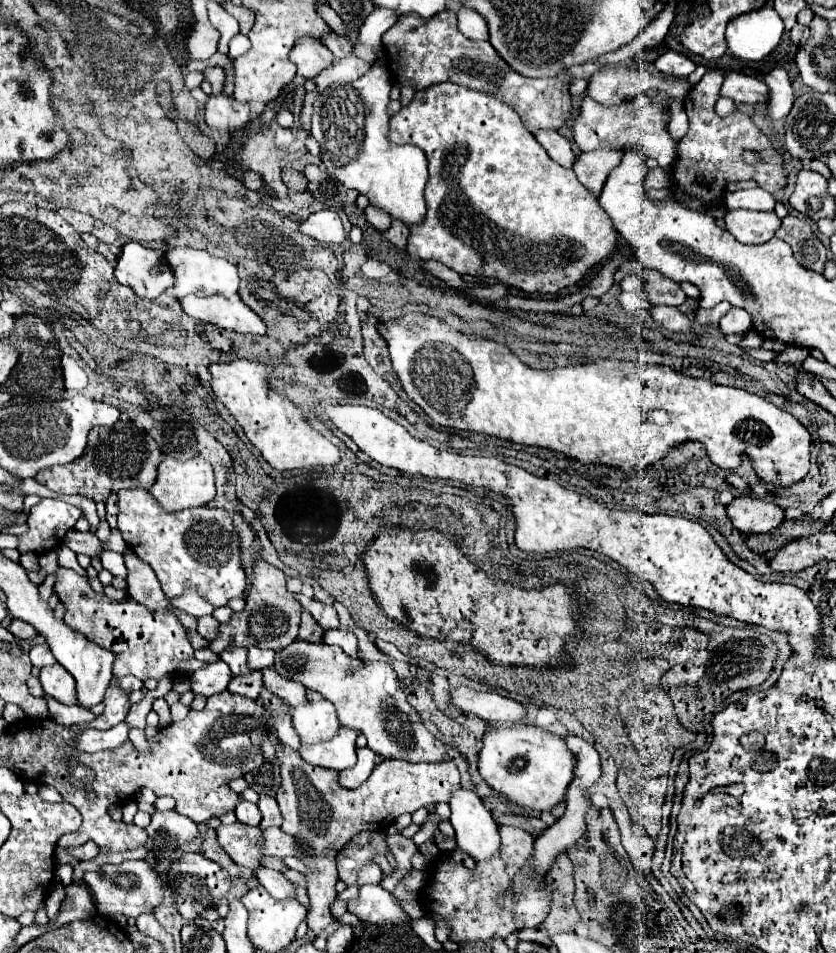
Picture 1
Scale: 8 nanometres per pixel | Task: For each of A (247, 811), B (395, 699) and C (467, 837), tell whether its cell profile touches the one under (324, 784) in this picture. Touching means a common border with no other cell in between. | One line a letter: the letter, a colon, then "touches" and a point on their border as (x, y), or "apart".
A: apart
B: touches (414, 762)
C: touches (452, 794)

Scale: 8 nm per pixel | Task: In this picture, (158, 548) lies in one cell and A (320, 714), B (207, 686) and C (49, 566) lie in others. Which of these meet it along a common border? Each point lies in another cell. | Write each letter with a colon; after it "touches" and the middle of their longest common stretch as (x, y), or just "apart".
A: apart
B: apart
C: apart

